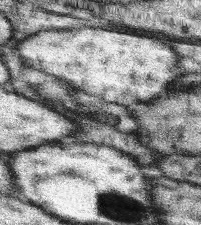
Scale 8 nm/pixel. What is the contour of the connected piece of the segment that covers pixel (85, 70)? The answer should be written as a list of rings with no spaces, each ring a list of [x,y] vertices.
[[[82,28],[45,30],[29,36],[17,49],[33,68],[62,78],[73,88],[103,96],[109,102],[135,104],[149,102],[169,92],[171,82],[181,74],[177,70],[179,55],[163,40],[137,36],[117,30]]]

